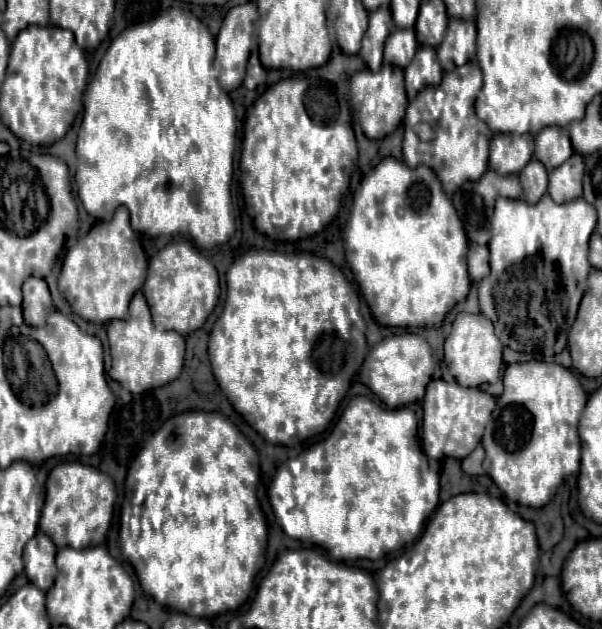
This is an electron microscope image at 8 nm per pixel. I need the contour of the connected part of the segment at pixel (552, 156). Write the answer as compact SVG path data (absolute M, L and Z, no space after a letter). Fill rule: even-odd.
M547 126L535 136L535 158L547 168L553 170L561 162L569 160L573 154L569 134L559 126Z

